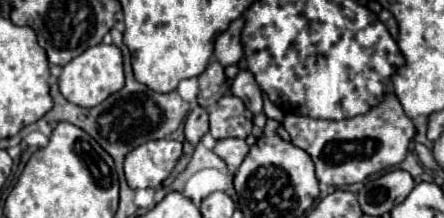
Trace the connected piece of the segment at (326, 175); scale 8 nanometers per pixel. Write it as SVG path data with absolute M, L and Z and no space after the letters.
M387 94L377 108L371 108L371 112L347 120L313 120L287 114L283 128L289 132L291 142L313 158L319 182L329 186L363 182L371 174L397 166L405 158L409 142L415 136L415 126L411 118L405 116L395 94Z

